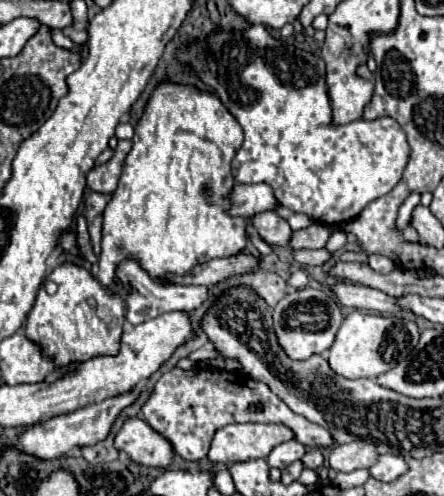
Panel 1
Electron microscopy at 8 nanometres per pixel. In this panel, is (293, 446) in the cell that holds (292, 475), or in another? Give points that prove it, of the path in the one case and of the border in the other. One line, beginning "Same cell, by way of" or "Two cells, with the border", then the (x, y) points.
Two cells, with the border (283, 471), (289, 465), (291, 465), (291, 463), (294, 463), (298, 460), (302, 460)

